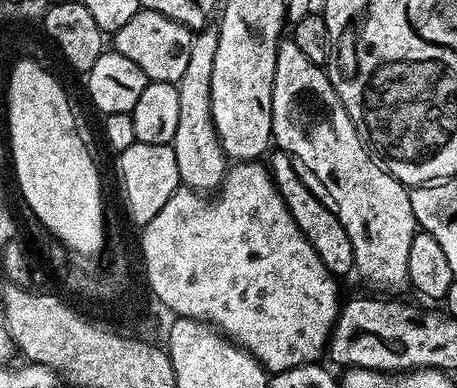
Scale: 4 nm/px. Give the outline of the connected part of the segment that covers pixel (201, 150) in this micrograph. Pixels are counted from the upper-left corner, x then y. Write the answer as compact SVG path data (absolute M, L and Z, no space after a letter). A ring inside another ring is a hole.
M211 25L197 32L192 41L192 53L184 77L180 77L177 89L180 93L180 118L176 120L176 137L173 141L176 153L176 169L179 180L191 191L214 193L222 186L228 170L228 156L222 150L222 142L212 121L212 65L216 62L218 28Z

